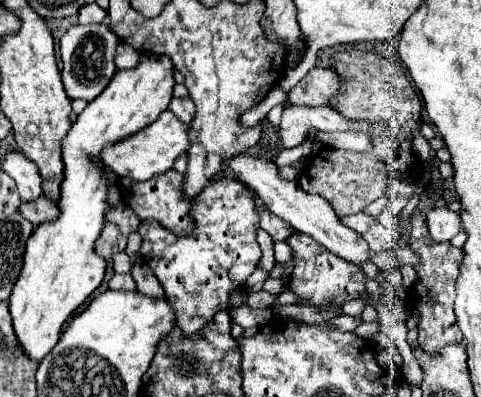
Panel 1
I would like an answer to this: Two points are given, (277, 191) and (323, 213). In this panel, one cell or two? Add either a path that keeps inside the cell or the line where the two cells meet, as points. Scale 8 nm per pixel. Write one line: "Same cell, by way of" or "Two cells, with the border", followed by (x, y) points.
Same cell, by way of (299, 205)

